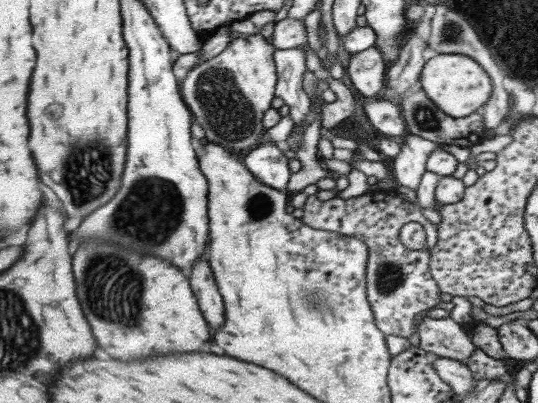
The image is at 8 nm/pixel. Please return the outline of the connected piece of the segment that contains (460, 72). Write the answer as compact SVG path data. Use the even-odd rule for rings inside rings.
M442 54L430 58L429 62L424 62L418 80L427 98L432 100L441 112L453 118L475 112L487 102L491 92L489 76L483 72L483 68L475 60L469 60L461 54Z

